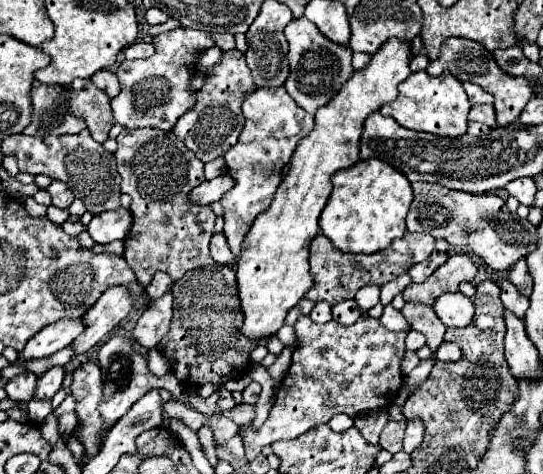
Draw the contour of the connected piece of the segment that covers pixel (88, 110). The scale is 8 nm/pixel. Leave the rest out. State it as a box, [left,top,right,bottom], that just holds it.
[65,79,115,143]

